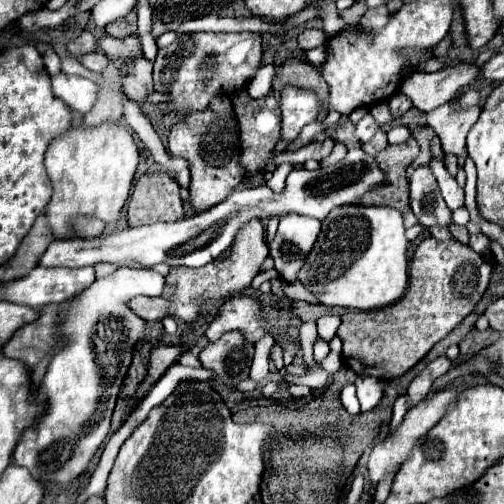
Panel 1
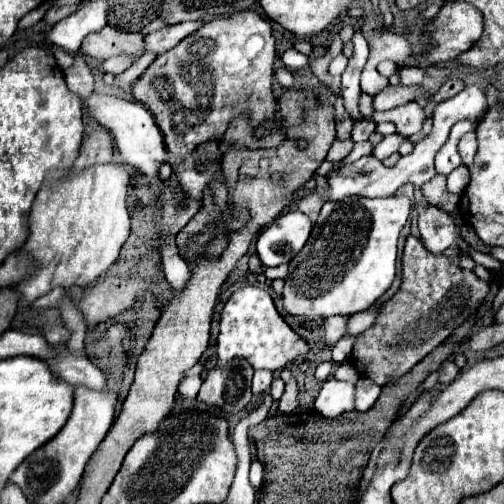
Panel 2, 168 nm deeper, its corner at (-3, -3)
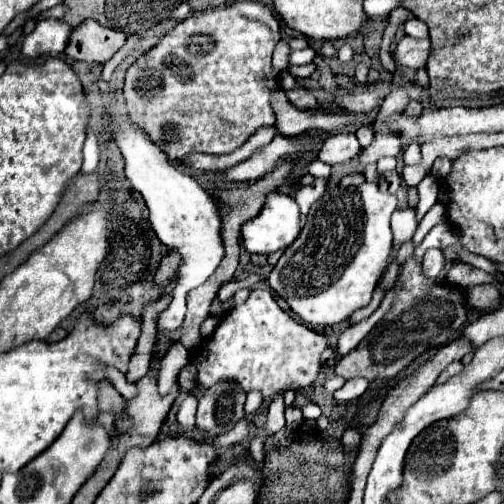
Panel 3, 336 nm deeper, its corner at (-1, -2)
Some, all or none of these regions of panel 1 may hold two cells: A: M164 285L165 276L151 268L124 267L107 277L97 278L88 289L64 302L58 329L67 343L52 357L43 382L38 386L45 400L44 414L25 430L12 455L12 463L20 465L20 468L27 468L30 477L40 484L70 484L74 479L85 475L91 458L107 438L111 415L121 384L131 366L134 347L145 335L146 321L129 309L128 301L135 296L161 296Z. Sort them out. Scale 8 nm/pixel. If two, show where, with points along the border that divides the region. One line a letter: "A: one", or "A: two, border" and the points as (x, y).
A: one

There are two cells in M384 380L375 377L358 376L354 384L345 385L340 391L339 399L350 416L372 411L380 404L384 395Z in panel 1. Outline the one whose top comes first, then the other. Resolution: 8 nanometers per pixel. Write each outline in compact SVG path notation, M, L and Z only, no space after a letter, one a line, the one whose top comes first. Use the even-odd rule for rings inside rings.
M358 376L355 379L355 388L361 412L372 411L380 404L384 395L384 380L375 377Z
M345 385L340 391L339 399L348 414L350 414L350 416L359 415L359 413L361 413L361 408L356 394L355 385Z

